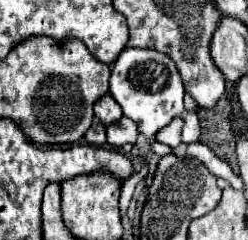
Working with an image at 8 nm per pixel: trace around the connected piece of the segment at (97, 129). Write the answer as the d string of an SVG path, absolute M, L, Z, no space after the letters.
M94 122L92 124L92 128L86 132L86 140L90 142L90 144L96 144L96 146L102 146L104 142L106 142L106 128L98 122Z

